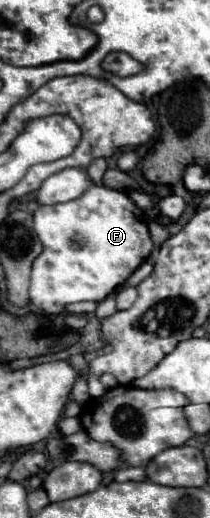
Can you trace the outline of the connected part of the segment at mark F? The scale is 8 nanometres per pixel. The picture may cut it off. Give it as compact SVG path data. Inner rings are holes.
M91 185L81 197L57 203L41 205L35 211L35 233L43 243L41 255L33 261L29 297L35 307L47 315L65 311L65 305L79 301L103 301L115 287L123 285L131 273L151 255L153 243L148 229L148 219L123 191Z

